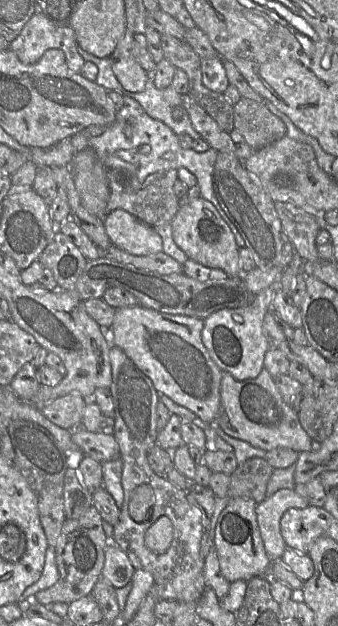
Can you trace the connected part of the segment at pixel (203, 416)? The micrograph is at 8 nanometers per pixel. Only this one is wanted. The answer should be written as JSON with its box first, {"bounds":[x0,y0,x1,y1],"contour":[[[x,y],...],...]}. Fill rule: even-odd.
{"bounds":[105,305,222,424],"contour":[[[136,305],[116,309],[111,327],[105,330],[112,344],[120,348],[151,379],[160,395],[168,396],[176,404],[192,411],[202,421],[216,424],[215,420],[220,410],[222,371],[202,343],[203,326],[204,320],[201,318],[166,314]]]}

